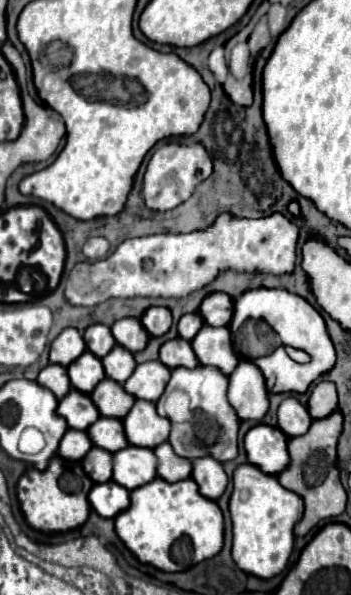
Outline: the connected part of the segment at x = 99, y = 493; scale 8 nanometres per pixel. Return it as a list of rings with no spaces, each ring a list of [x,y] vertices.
[[[113,481],[93,485],[93,491],[89,493],[89,503],[101,517],[113,519],[129,507],[129,491]]]

